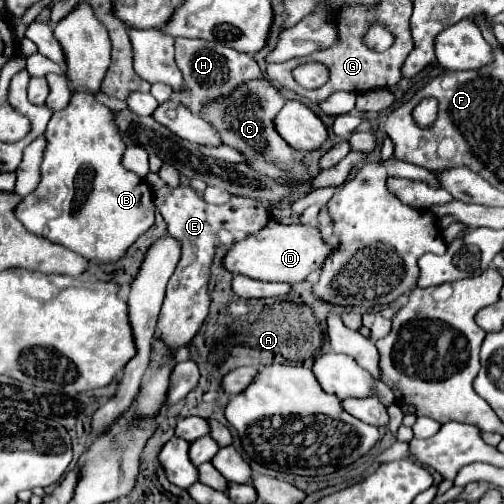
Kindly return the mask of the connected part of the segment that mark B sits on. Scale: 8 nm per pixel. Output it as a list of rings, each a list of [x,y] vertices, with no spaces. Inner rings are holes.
[[[73,95],[71,103],[63,111],[55,111],[45,131],[49,147],[43,153],[41,183],[15,207],[15,217],[23,223],[27,231],[75,251],[89,263],[103,263],[103,265],[117,263],[119,259],[123,259],[127,249],[149,227],[155,225],[153,191],[145,179],[133,175],[123,167],[121,161],[127,145],[121,139],[117,127],[113,127],[111,113],[113,111],[101,105],[93,95]]]

